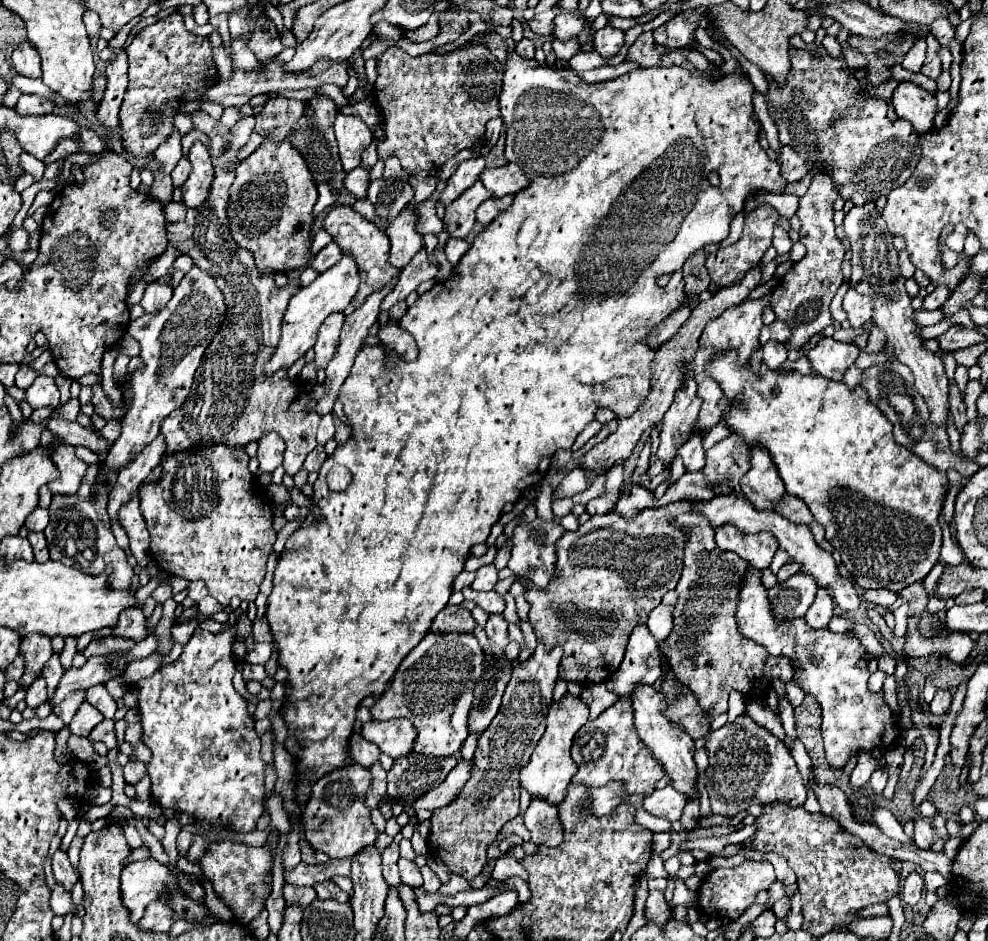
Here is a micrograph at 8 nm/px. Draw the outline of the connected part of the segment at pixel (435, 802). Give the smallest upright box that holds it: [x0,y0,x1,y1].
[413,759,473,811]

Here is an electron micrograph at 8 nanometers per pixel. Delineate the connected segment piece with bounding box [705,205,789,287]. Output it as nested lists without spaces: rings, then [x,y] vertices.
[[[759,205],[753,213],[747,215],[745,219],[745,229],[743,229],[743,235],[741,239],[731,245],[731,247],[725,247],[725,249],[717,249],[713,253],[707,255],[707,271],[709,271],[709,277],[711,277],[711,283],[715,287],[727,287],[727,285],[733,285],[737,281],[741,281],[741,277],[745,277],[745,273],[753,267],[759,265],[763,253],[769,249],[771,241],[773,241],[773,225],[779,223],[783,229],[789,229],[789,221],[785,217],[781,217],[773,207],[769,205]]]

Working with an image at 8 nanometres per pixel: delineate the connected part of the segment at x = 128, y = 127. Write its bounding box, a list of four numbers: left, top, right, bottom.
[119,11,217,157]

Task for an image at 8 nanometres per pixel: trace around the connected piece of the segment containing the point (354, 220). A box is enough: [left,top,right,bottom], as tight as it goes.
[323,207,401,307]

